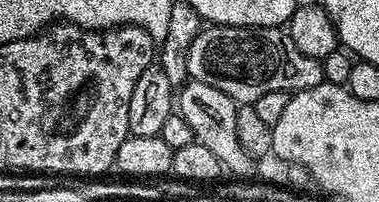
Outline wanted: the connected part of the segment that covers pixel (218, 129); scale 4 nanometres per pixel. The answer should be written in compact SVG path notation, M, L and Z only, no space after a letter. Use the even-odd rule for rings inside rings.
M189 79L179 89L175 97L175 105L181 117L187 119L194 138L203 147L208 147L215 159L219 159L222 170L237 179L249 179L255 173L255 158L252 157L239 141L236 115L238 102L233 101L219 87L211 83L199 83Z

